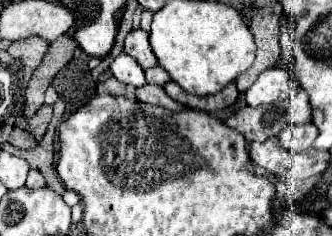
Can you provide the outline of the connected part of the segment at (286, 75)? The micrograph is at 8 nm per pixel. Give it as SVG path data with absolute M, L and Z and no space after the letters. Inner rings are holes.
M268 68L260 74L260 78L246 90L248 106L270 104L276 100L284 100L292 96L300 84L292 76L290 70L284 68Z

